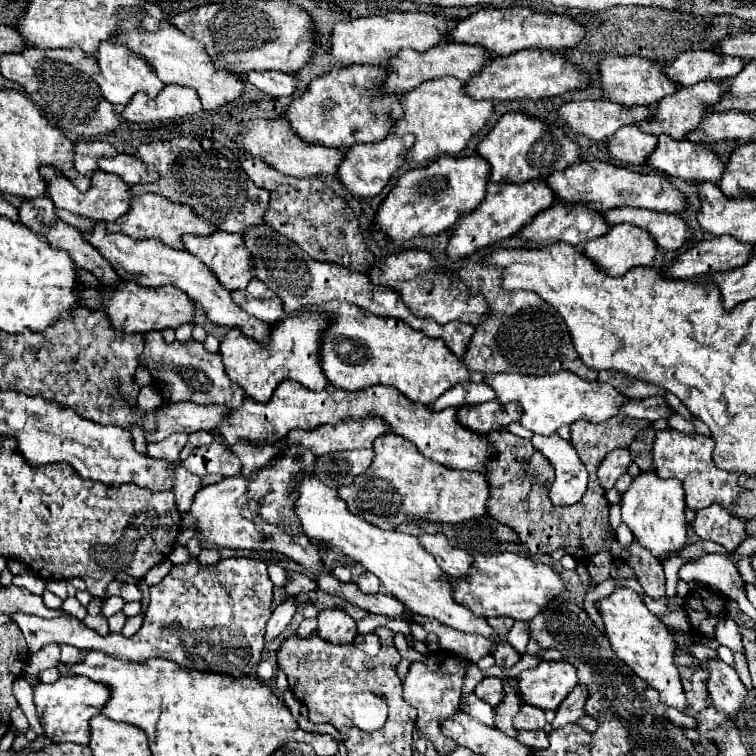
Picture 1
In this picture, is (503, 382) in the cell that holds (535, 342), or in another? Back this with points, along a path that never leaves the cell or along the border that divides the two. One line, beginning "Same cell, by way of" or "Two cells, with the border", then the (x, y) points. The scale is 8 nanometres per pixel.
Two cells, with the border (484, 373), (506, 372), (542, 376), (568, 370), (586, 381), (595, 381)

